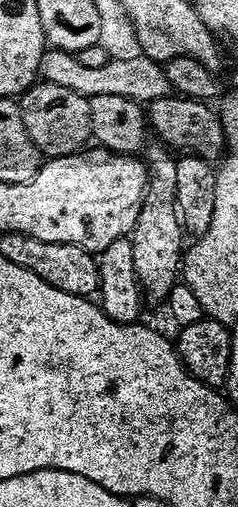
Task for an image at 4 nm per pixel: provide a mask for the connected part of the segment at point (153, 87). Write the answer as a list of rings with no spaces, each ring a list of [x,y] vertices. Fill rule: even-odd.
[[[47,49],[43,53],[39,75],[48,83],[62,85],[65,89],[73,89],[73,93],[81,93],[88,97],[101,93],[117,93],[119,97],[129,97],[140,105],[146,105],[157,97],[172,94],[166,70],[156,60],[148,59],[142,53],[134,54],[128,59],[111,57],[105,65],[90,67],[90,65],[81,65],[78,54]]]

